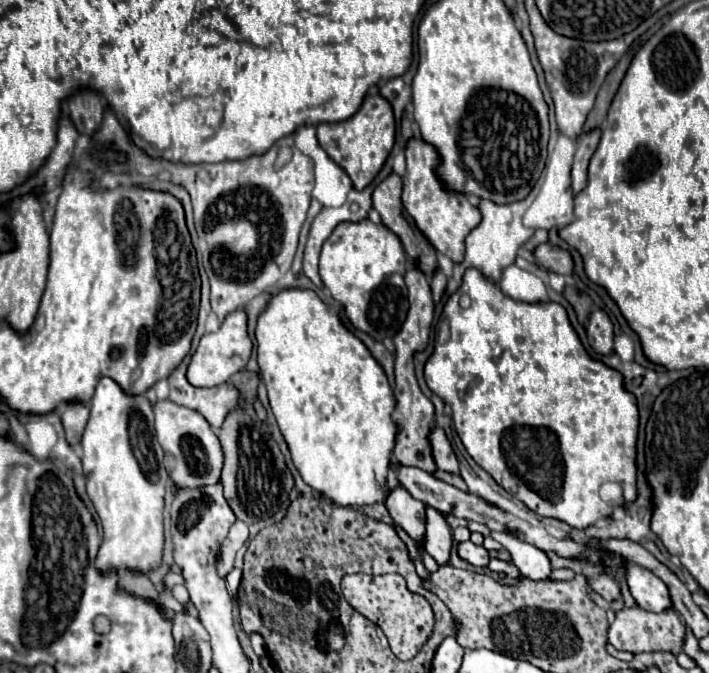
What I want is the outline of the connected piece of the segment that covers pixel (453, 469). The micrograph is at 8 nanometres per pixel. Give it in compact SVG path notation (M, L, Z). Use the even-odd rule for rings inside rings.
M433 427L431 433L429 433L429 443L431 443L431 453L433 453L433 459L435 459L435 465L443 471L449 471L449 473L459 473L459 463L457 463L457 457L451 449L451 443L447 441L443 429L439 427Z

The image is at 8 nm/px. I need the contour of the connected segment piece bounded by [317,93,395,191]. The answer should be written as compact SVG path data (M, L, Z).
M369 93L355 115L339 123L319 123L317 141L325 153L351 177L357 191L365 189L383 167L395 143L395 117L389 101L379 93Z

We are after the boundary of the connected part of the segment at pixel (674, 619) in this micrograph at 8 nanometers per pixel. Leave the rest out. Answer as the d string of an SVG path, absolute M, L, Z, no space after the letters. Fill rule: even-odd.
M625 607L617 611L615 621L609 625L607 639L617 651L629 651L629 653L643 653L643 651L671 651L679 653L683 647L685 637L685 625L681 623L679 615L673 609L665 609L661 613L651 613L641 607Z

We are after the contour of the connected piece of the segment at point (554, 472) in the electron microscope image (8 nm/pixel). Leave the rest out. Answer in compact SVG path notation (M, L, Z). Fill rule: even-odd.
M467 269L461 281L461 287L447 299L443 307L443 315L449 319L449 339L443 345L435 345L435 351L425 363L425 381L427 387L439 395L453 411L453 425L463 441L467 453L473 457L477 465L481 465L499 485L503 485L507 491L511 491L517 499L521 499L529 509L533 509L541 517L553 517L569 523L571 527L585 529L593 525L601 517L609 517L611 505L605 503L599 497L599 487L605 481L615 481L623 487L623 497L625 501L635 499L635 441L637 441L637 429L639 429L639 411L637 411L637 401L629 391L621 387L621 375L617 371L605 367L599 361L593 361L587 351L583 349L577 333L573 331L567 311L559 303L523 303L515 301L507 295L501 293L501 289L495 285L495 281L483 277L477 269Z

